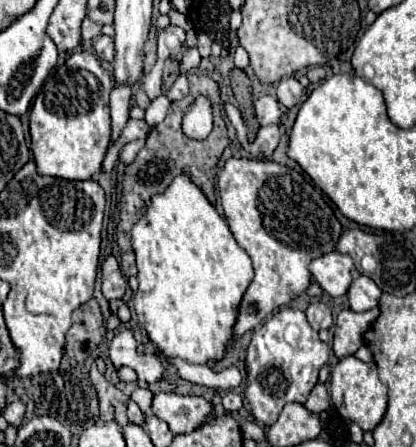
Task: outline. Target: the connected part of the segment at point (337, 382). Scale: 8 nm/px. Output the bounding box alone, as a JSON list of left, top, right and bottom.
[331,355,387,431]

